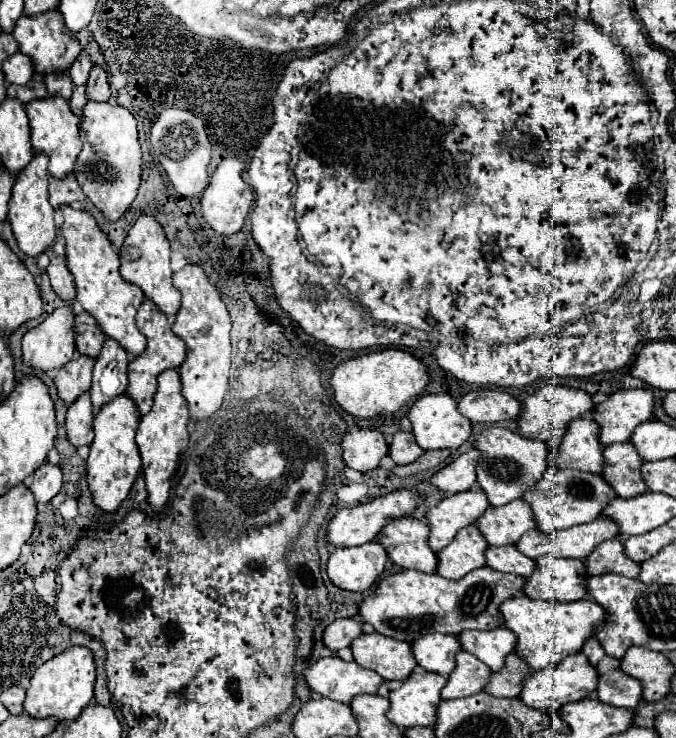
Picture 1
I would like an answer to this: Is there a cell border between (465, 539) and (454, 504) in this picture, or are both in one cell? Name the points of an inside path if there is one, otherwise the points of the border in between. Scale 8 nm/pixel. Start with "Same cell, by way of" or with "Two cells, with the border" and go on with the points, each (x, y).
Two cells, with the border (436, 552), (451, 543), (455, 535), (463, 527), (476, 524)

